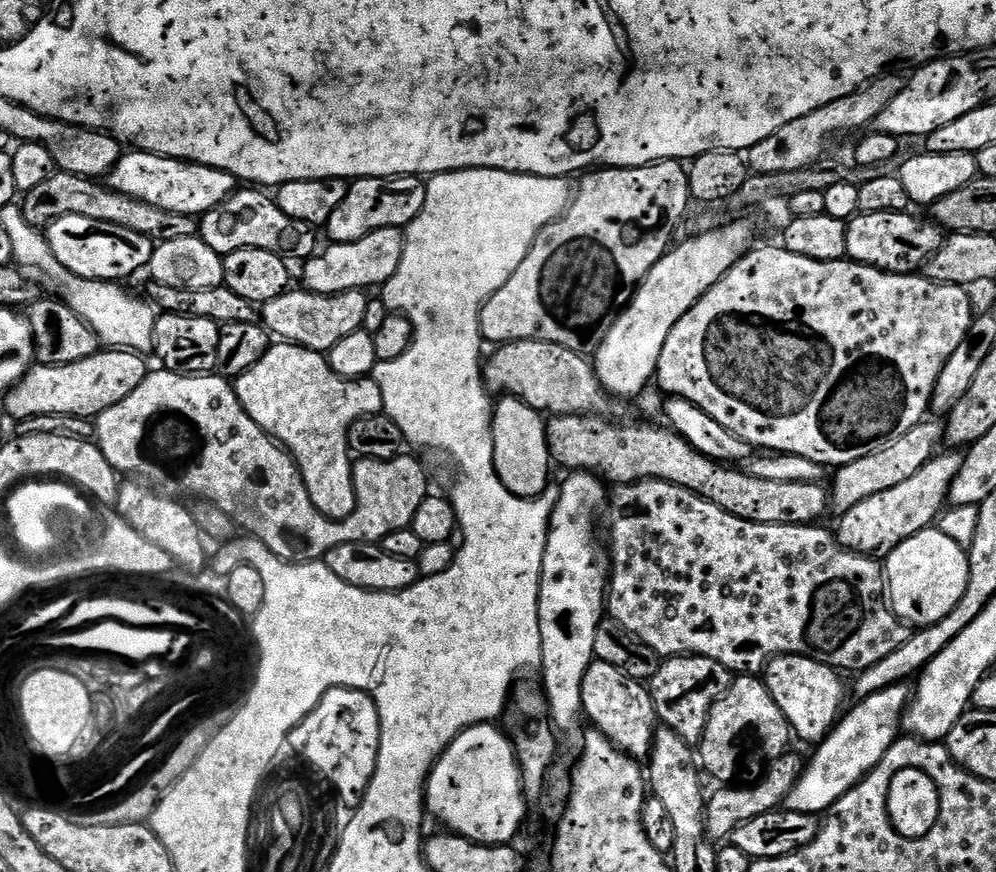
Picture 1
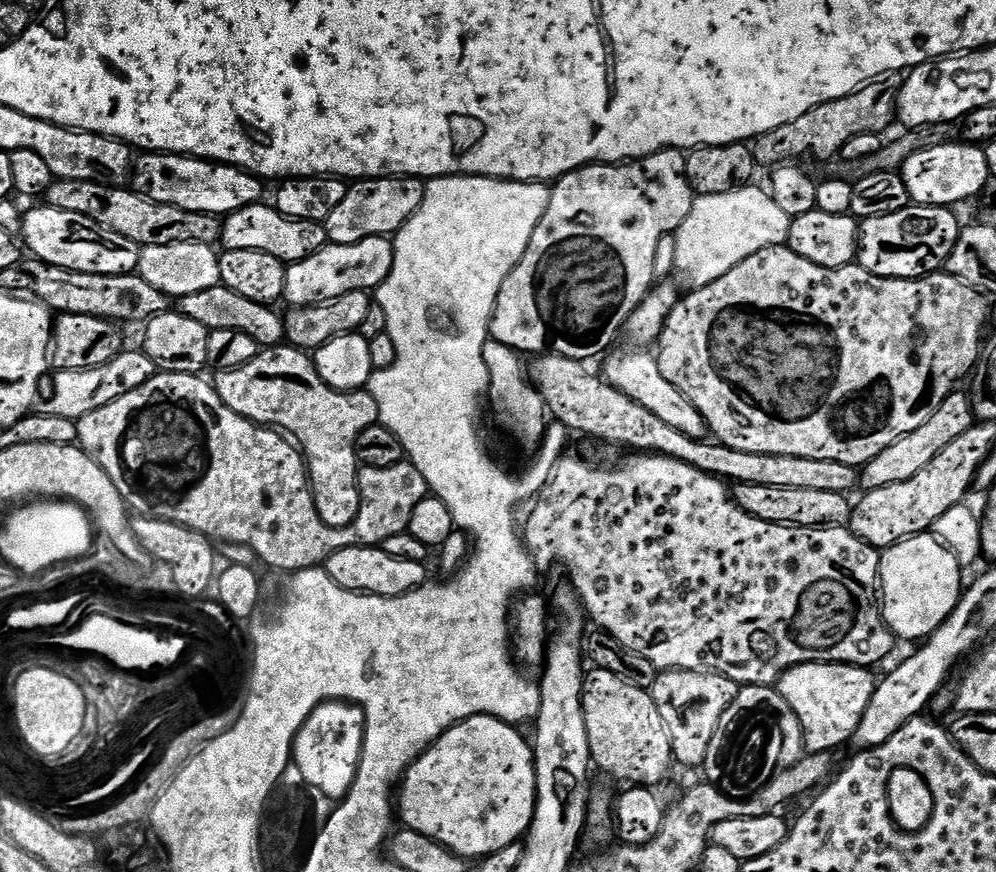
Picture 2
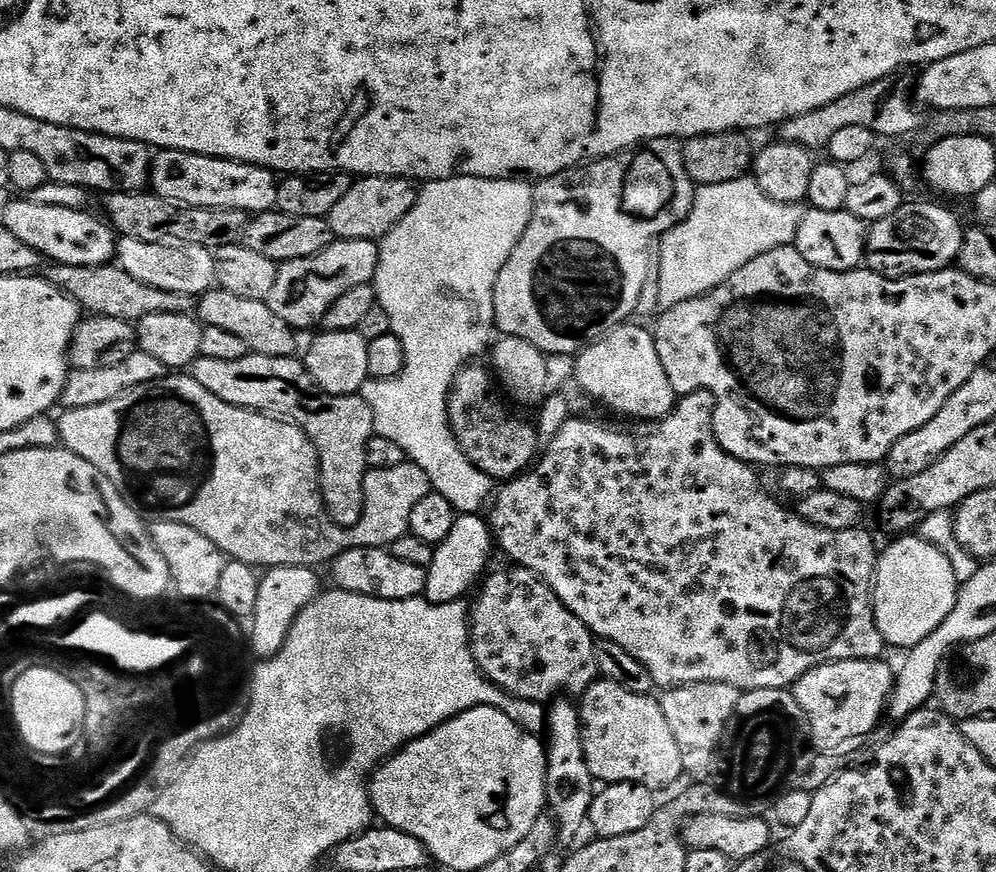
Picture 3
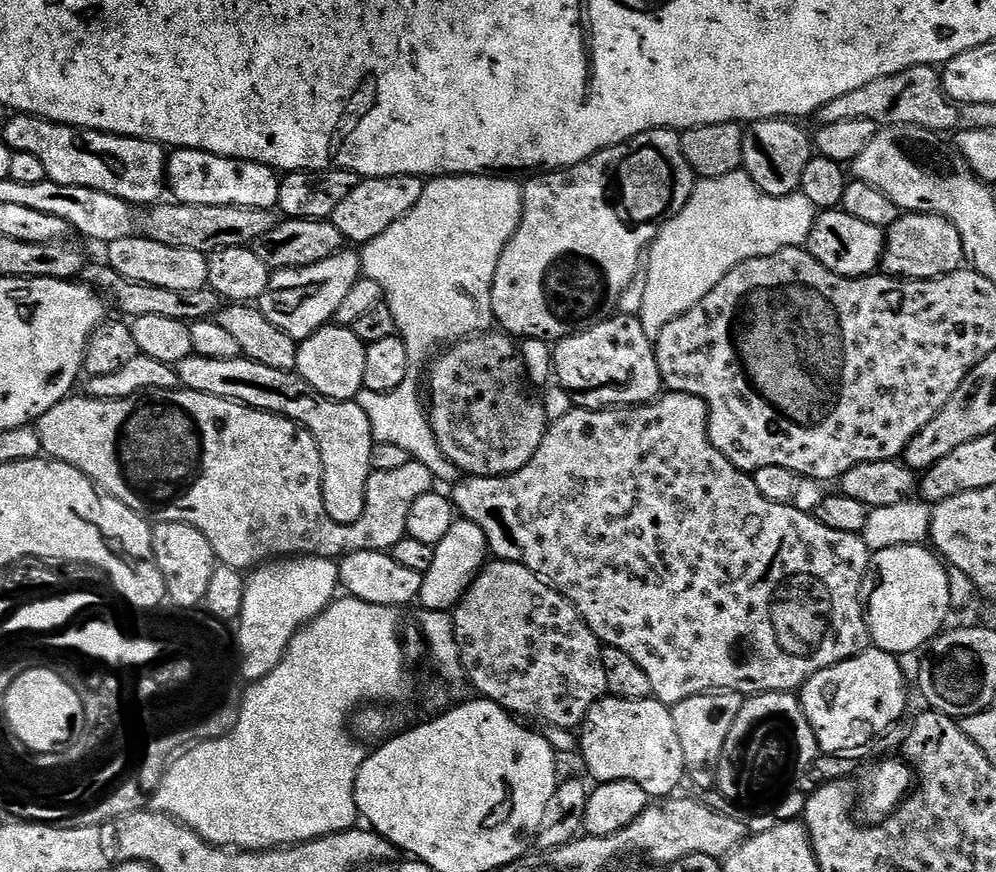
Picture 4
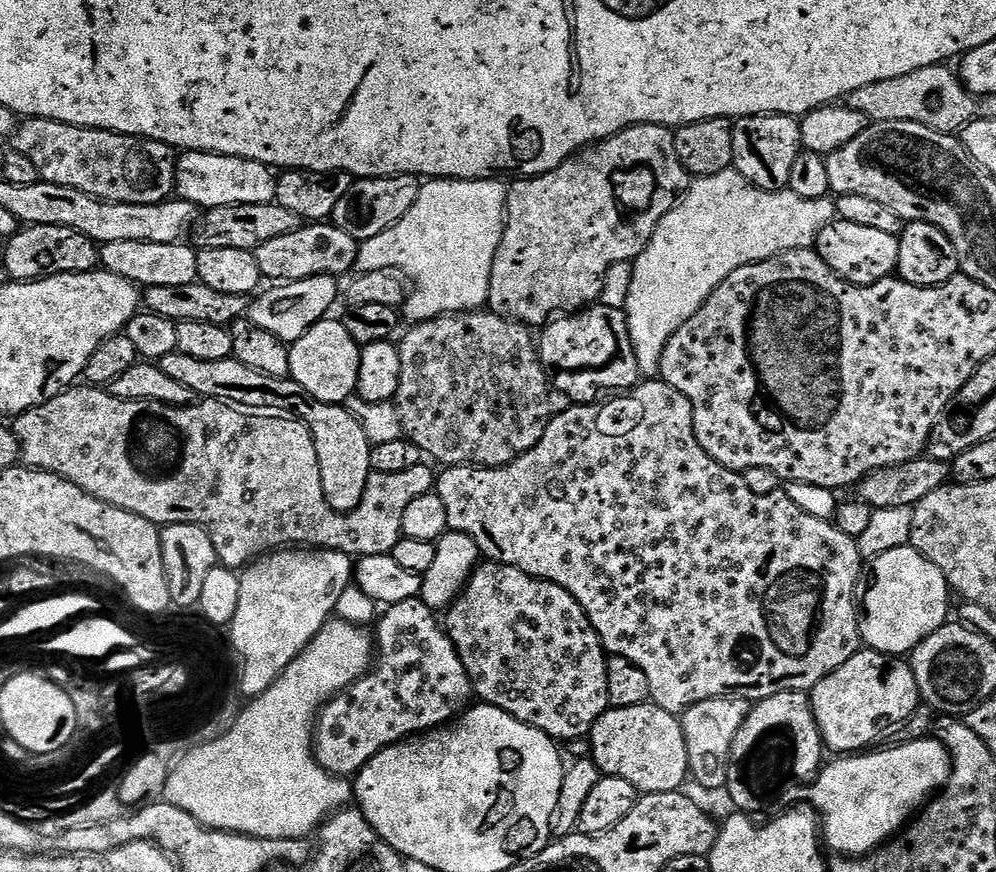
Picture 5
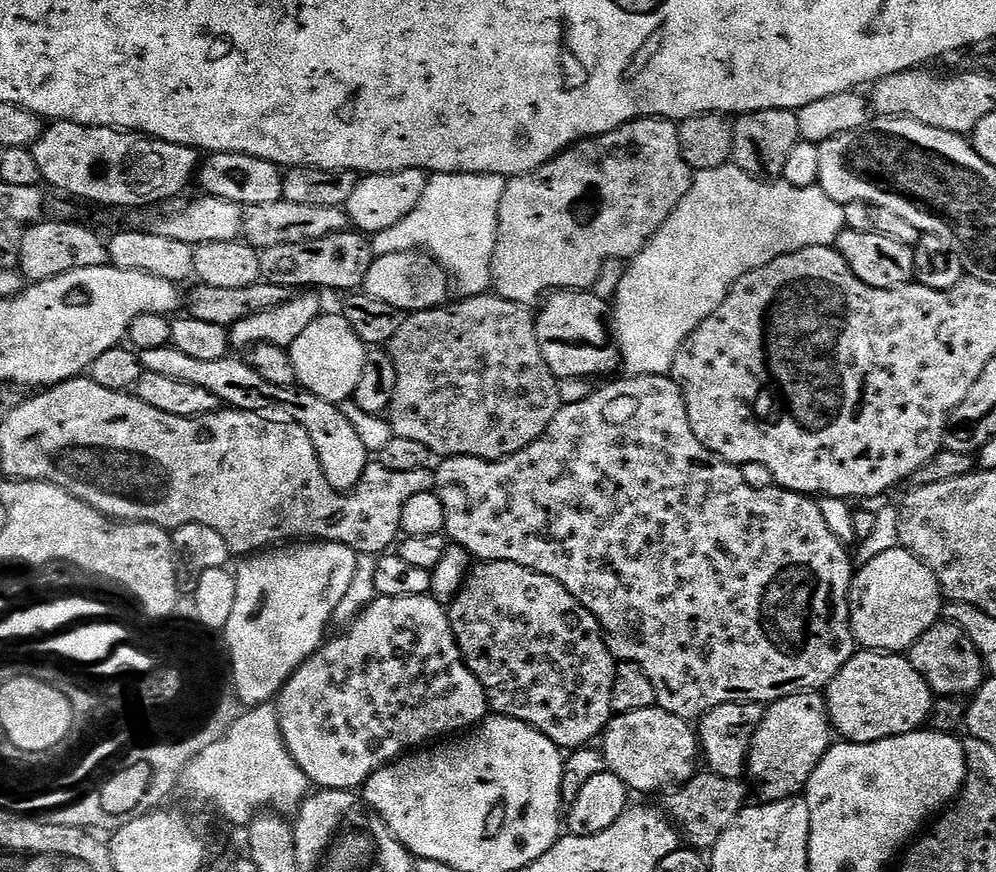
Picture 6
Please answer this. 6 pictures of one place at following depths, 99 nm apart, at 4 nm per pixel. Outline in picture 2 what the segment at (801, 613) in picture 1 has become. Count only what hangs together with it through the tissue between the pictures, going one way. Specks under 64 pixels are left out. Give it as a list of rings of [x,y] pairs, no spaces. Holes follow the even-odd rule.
[[[632,454],[629,457],[617,468],[599,468],[576,456],[562,457],[550,468],[549,478],[535,497],[536,505],[528,521],[522,524],[522,539],[532,553],[537,569],[552,568],[555,564],[568,568],[568,576],[572,579],[571,591],[579,596],[587,619],[591,623],[593,620],[596,623],[593,625],[599,631],[610,633],[618,638],[618,642],[622,642],[622,646],[642,654],[642,658],[647,658],[660,672],[717,672],[741,686],[775,685],[787,668],[799,664],[856,664],[859,668],[871,669],[872,664],[882,663],[891,654],[894,637],[884,623],[882,608],[878,603],[881,553],[862,542],[862,538],[854,535],[847,526],[792,528],[788,524],[762,522],[762,518],[754,518],[736,505],[729,485],[718,476],[711,476],[669,456]]]

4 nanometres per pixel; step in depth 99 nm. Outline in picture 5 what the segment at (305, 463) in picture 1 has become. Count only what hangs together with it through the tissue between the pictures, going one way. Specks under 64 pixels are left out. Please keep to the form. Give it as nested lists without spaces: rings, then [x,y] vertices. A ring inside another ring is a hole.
[[[180,351],[166,354],[159,366],[170,378],[182,382],[182,386],[190,386],[190,390],[197,397],[205,400],[222,400],[244,410],[275,410],[280,414],[291,414],[295,419],[301,420],[308,428],[310,439],[314,442],[314,450],[318,450],[318,462],[322,474],[322,490],[326,494],[326,502],[339,512],[352,512],[362,502],[364,491],[368,485],[368,475],[373,472],[370,466],[372,443],[366,438],[366,430],[360,424],[360,419],[353,412],[348,411],[344,404],[327,404],[318,402],[298,382],[291,378],[270,378],[270,374],[262,374],[257,368],[246,366],[235,358],[222,362],[202,362],[199,358],[190,358],[190,354]]]

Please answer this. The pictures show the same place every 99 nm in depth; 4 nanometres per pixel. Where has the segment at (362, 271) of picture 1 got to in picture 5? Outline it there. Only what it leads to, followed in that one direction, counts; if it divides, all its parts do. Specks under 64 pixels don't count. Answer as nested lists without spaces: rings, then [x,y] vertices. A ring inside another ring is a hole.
[[[311,276],[277,283],[269,287],[272,288],[269,292],[261,291],[249,303],[247,319],[262,330],[270,330],[270,334],[291,346],[298,338],[302,338],[302,334],[306,334],[318,321],[331,313],[328,311],[336,300],[336,284],[338,280],[334,276]]]

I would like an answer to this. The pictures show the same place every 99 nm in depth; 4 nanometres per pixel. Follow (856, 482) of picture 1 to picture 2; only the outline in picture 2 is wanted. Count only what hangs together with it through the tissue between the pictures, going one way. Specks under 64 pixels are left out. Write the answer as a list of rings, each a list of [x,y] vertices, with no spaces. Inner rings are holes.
[[[953,390],[944,399],[942,406],[938,406],[938,410],[930,414],[930,418],[926,418],[926,422],[922,422],[918,430],[914,430],[914,434],[906,434],[898,438],[898,442],[886,446],[886,450],[882,450],[878,458],[870,458],[870,462],[866,462],[859,469],[859,487],[864,492],[869,492],[878,490],[882,486],[894,486],[898,482],[906,482],[914,478],[914,474],[919,474],[925,466],[930,466],[930,462],[934,462],[934,458],[938,458],[938,454],[942,454],[942,450],[946,450],[946,446],[950,446],[954,438],[966,434],[966,430],[970,430],[974,423],[972,401],[967,391],[960,391]]]

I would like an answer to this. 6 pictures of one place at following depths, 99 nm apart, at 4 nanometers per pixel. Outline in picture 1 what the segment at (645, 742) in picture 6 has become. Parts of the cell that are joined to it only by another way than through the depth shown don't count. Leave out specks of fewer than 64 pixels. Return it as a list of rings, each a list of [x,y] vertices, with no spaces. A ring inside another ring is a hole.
[[[596,659],[591,667],[588,668],[582,680],[582,700],[585,717],[587,719],[589,717],[593,723],[591,725],[597,731],[603,733],[612,744],[615,744],[616,747],[639,760],[647,759],[651,755],[658,721],[656,719],[656,707],[653,704],[651,689],[645,683],[632,680],[624,671],[619,670],[616,666]]]

